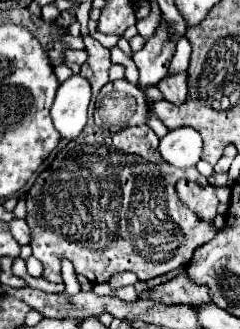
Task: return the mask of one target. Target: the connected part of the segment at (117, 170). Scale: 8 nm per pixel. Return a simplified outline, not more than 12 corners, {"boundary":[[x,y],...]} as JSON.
{"boundary":[[83,35],[88,122],[29,189],[43,279],[185,265],[215,237],[149,127],[101,135],[111,53]]}

